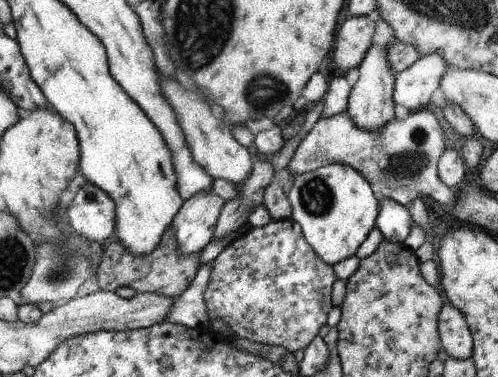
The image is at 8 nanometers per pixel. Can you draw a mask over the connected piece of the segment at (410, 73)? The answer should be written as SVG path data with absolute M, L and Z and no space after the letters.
M442 53L420 56L410 68L396 75L394 104L404 106L410 113L434 104L440 80L449 66L452 64Z

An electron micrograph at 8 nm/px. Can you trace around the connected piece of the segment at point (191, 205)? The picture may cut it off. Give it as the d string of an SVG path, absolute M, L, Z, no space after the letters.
M214 192L196 194L184 202L171 223L176 236L174 242L178 244L180 254L192 256L196 252L202 252L212 241L216 220L224 204L224 200Z

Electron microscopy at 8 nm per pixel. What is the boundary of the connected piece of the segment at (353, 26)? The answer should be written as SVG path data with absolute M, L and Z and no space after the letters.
M348 16L348 20L345 19L333 50L333 58L341 71L357 68L363 61L372 46L375 26L376 23L369 16Z

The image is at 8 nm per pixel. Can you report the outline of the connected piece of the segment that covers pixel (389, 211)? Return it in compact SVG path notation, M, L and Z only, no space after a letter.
M386 198L380 202L384 202L384 206L380 210L377 228L384 239L403 244L411 243L411 232L415 224L407 206Z

